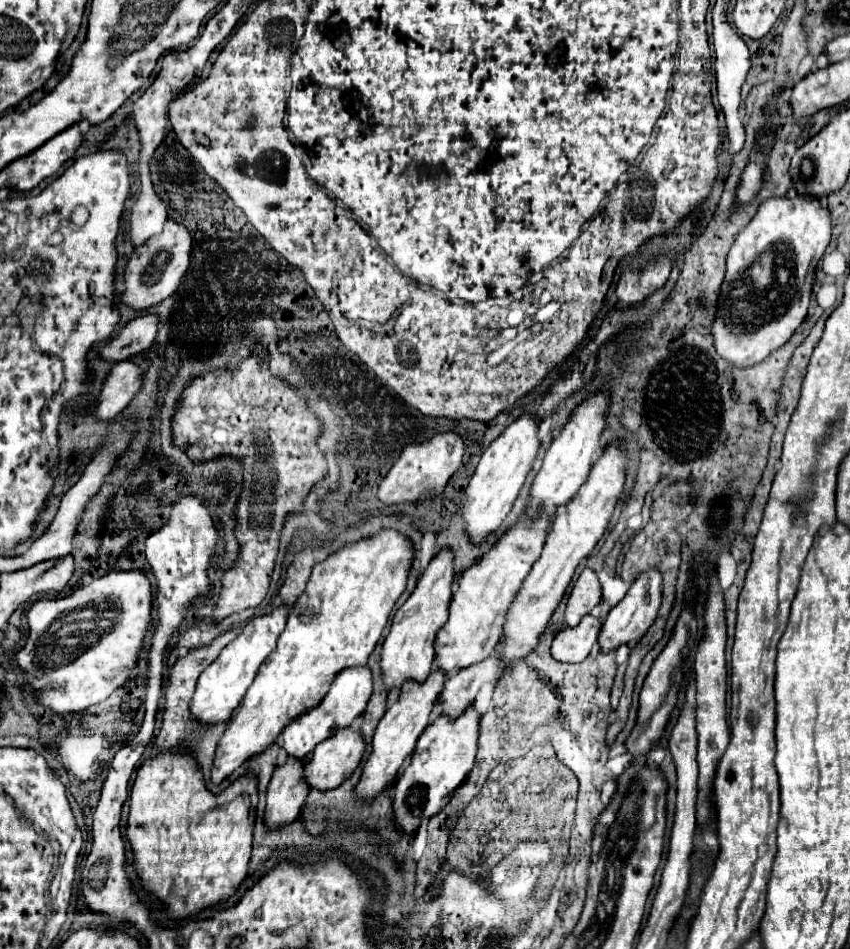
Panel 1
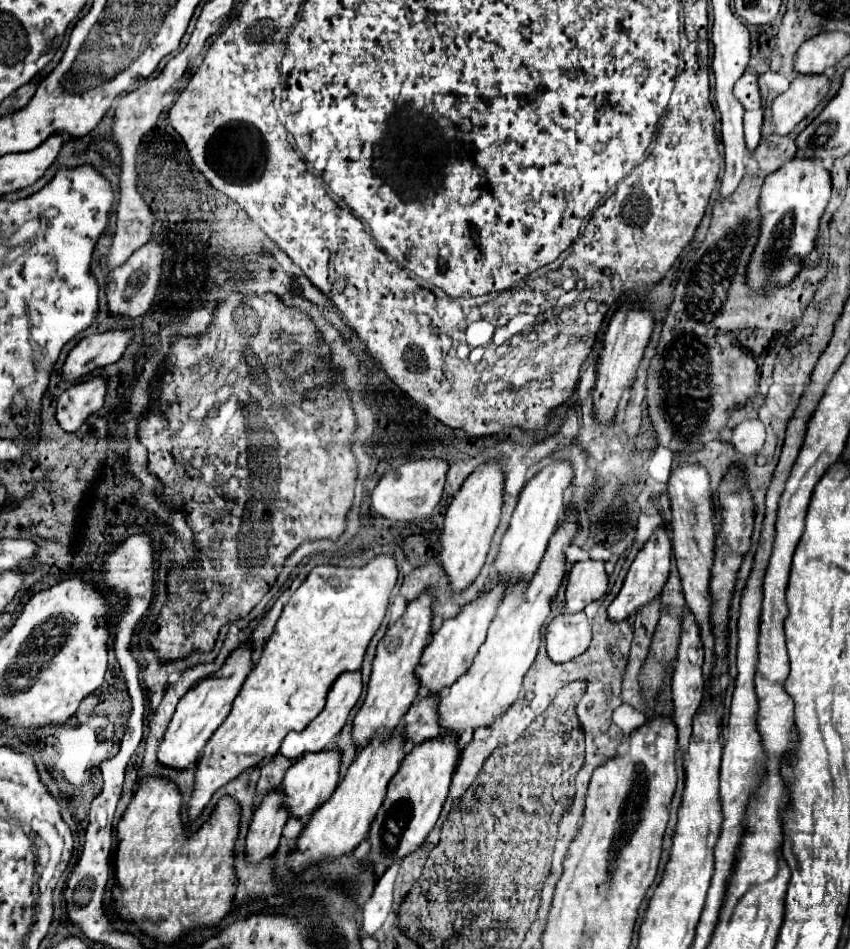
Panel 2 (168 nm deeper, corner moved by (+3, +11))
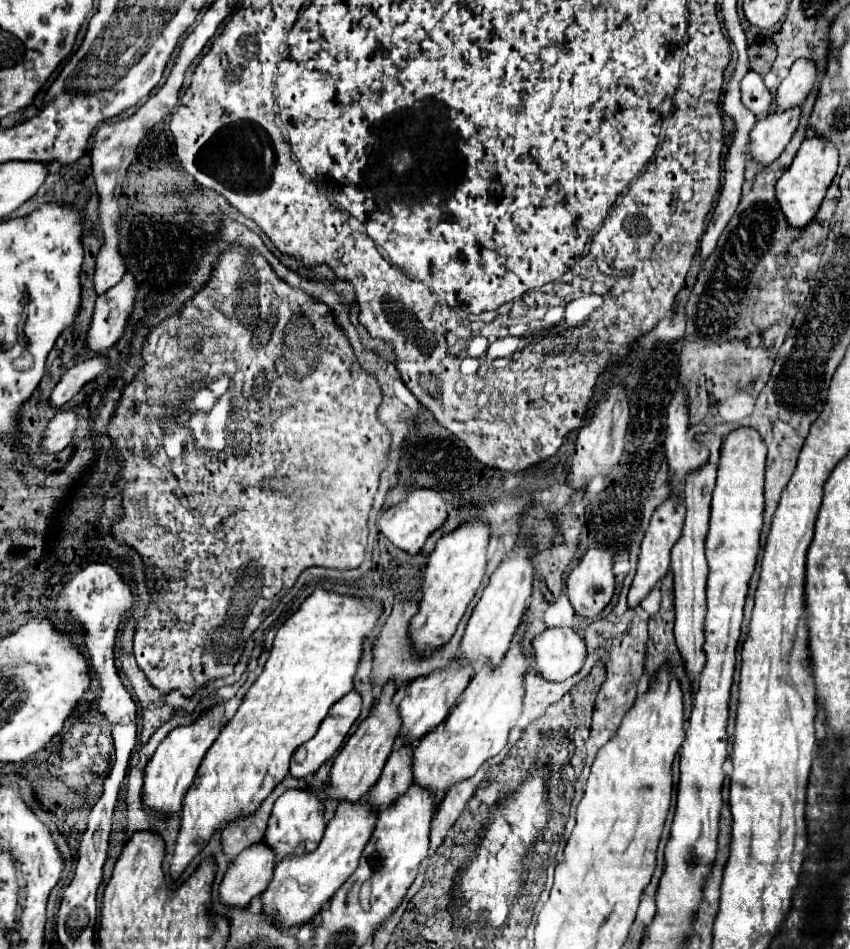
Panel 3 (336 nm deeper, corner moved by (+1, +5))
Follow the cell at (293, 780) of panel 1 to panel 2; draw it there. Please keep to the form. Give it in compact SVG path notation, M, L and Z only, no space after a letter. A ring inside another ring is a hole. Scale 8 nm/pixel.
M269 792L259 808L255 810L253 822L249 826L245 852L251 862L259 862L261 858L273 854L281 840L281 830L289 820L289 810L283 806L283 792Z

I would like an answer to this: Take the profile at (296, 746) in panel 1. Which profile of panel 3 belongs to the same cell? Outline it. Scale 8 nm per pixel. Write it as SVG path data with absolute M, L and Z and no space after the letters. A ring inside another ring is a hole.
M357 692L345 694L345 698L341 698L341 702L333 706L333 710L329 710L317 734L295 750L291 762L291 776L307 778L315 774L321 768L321 764L331 760L341 748L347 732L351 730L359 714L361 714L361 696Z

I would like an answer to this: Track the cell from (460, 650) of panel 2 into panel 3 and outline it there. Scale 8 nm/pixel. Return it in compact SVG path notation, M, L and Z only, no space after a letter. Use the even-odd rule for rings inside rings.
M453 660L453 664L445 666L445 670L439 670L437 674L431 674L431 676L425 676L425 678L417 678L417 682L411 682L409 686L405 686L403 698L399 702L401 728L399 728L397 738L405 746L413 746L425 734L435 730L447 718L455 700L467 688L471 676L473 676L473 666L461 666L459 660Z

